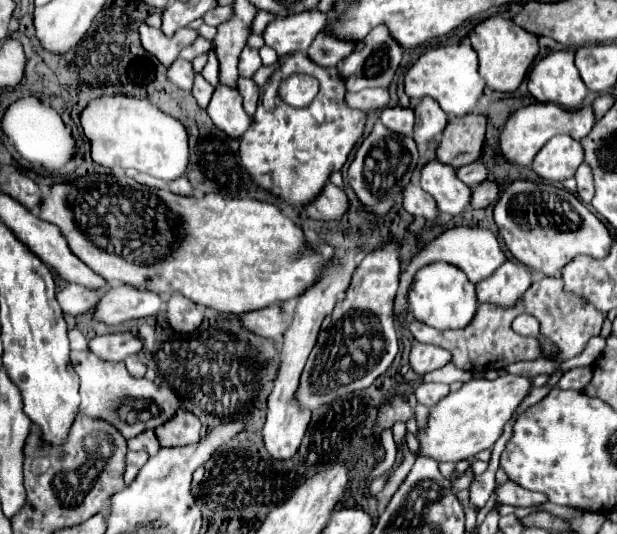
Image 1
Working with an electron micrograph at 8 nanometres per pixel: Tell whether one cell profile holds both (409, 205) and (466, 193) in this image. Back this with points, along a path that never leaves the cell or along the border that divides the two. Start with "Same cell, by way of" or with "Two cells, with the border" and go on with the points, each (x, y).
Two cells, with the border (419, 184), (424, 192), (427, 192), (436, 200), (438, 210), (441, 213)

